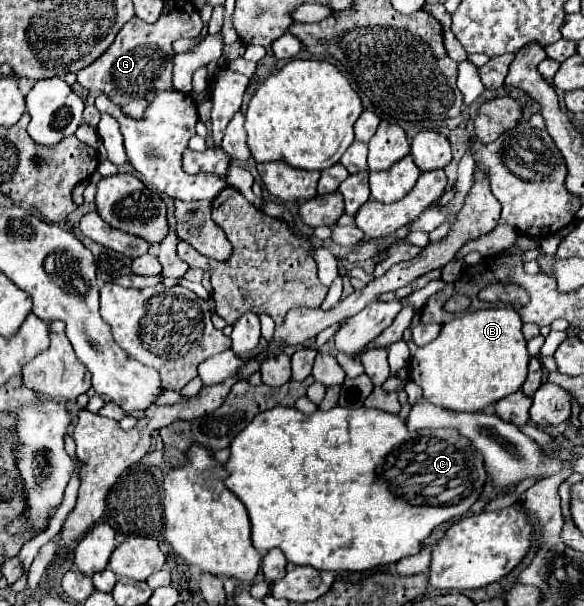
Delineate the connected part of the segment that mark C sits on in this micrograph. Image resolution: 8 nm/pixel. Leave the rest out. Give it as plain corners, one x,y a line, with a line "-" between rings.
275,407
265,413
259,413
231,443
231,459
225,463
225,469
229,471
229,479
225,481
227,489
231,489
241,503
247,507
251,517
251,539
253,547
259,551
269,551
279,547
287,561
295,565
311,565
315,569
325,571
355,571
355,573
367,573
375,571
379,567
387,567
397,563
403,557
417,555
421,551
421,543
431,535
431,531
445,523
451,517
457,517
461,513
467,513
471,505
481,497
483,485
487,483
489,473
485,473
485,465
481,461
481,453
473,449
473,443
467,437
459,437
457,429
421,429
409,433
405,419
399,415
391,415
377,409
345,409
345,407
333,407
329,411
317,409
313,415
305,415
297,411
295,407

